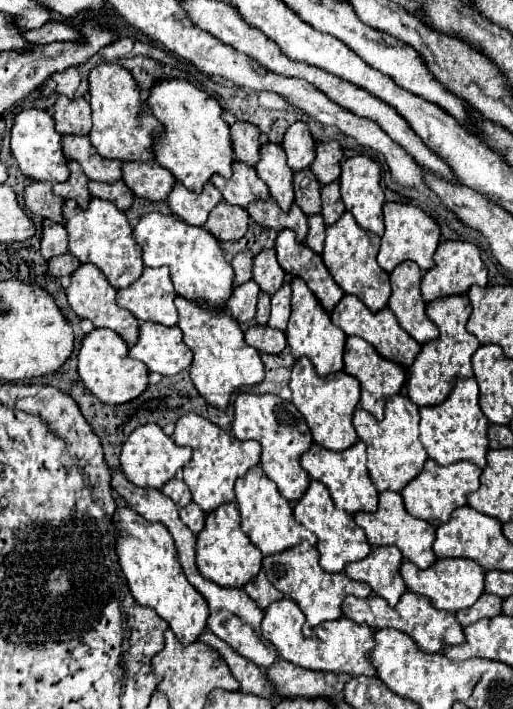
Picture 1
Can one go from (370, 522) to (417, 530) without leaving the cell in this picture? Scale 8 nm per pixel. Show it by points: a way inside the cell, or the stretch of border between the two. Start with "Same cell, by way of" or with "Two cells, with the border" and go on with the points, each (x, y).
Same cell, by way of (393, 528), (399, 526)

